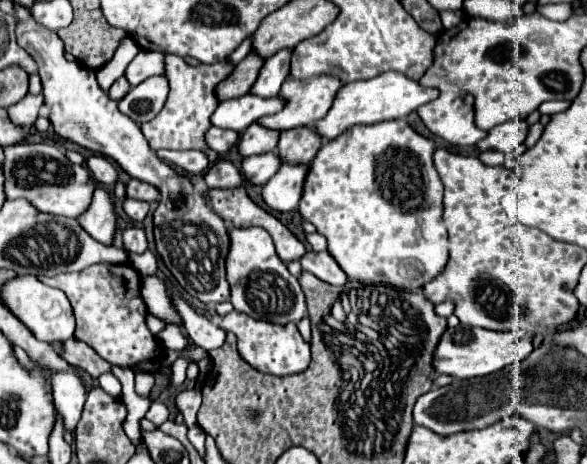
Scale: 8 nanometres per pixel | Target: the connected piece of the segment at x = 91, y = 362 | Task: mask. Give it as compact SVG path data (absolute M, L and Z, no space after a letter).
M70 338L64 342L60 356L68 362L68 364L78 364L80 368L84 368L86 372L90 372L90 376L98 378L106 372L112 370L112 364L106 362L104 358L100 358L90 346L86 346L84 342L78 342L76 338Z

